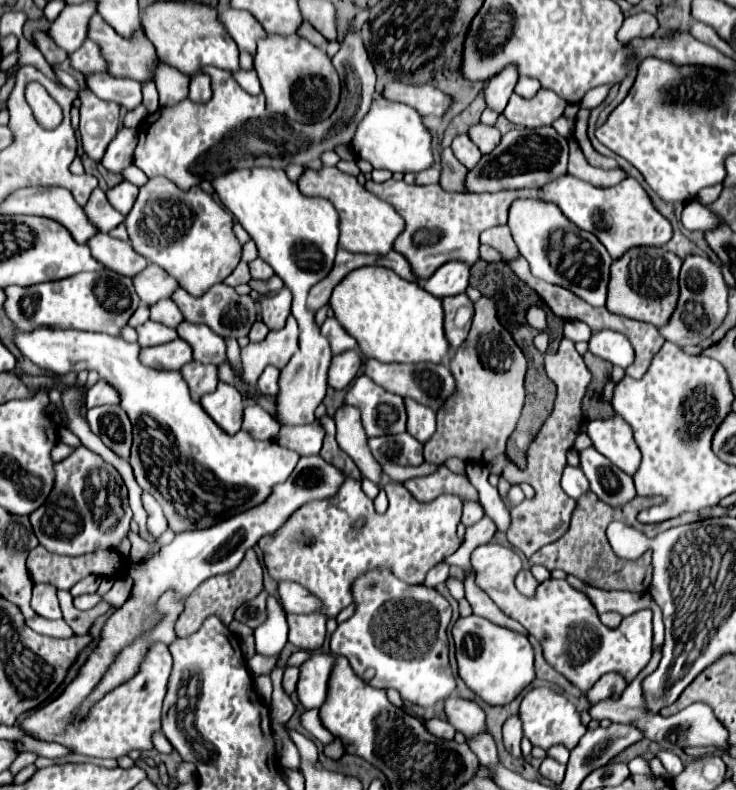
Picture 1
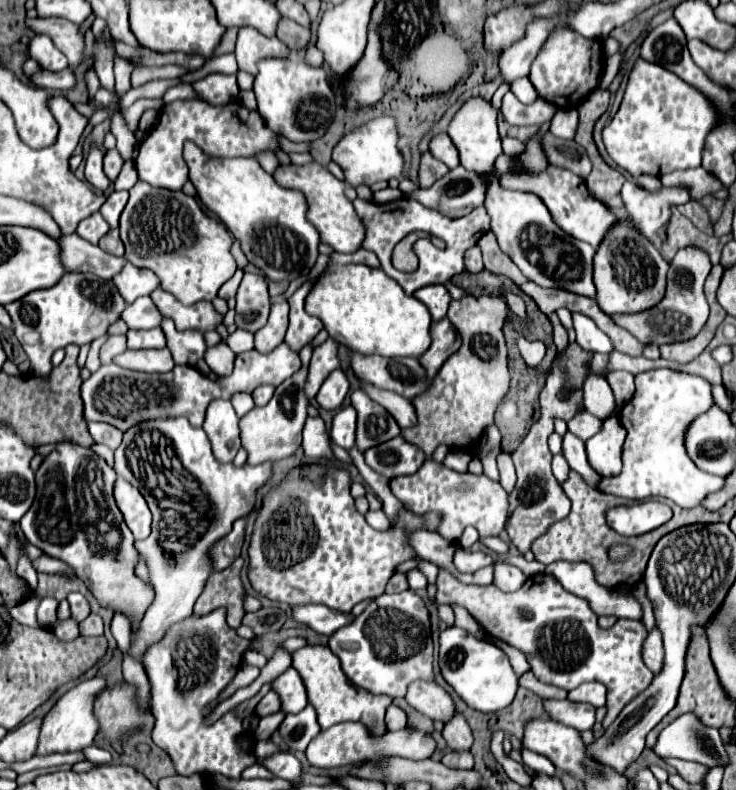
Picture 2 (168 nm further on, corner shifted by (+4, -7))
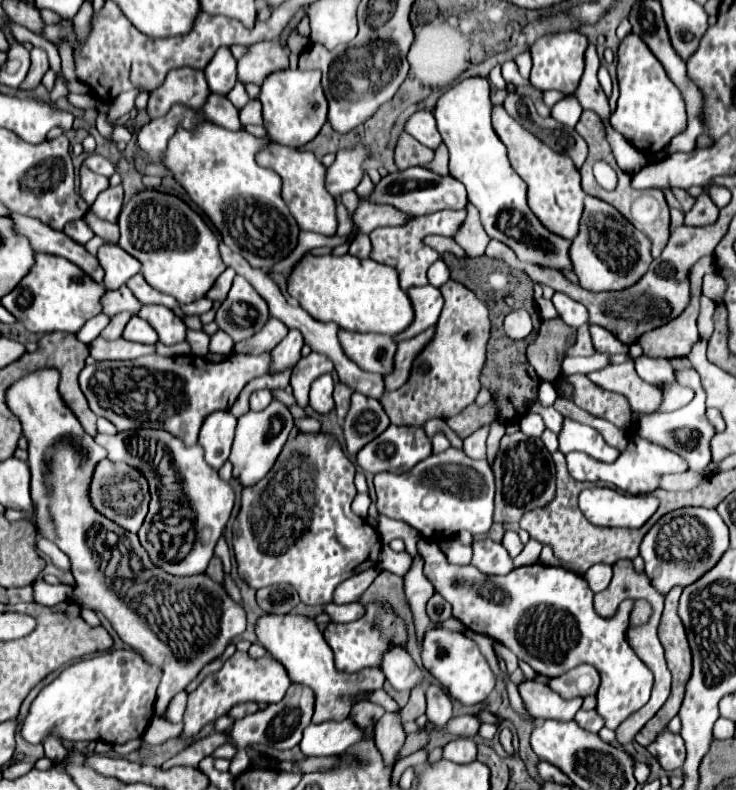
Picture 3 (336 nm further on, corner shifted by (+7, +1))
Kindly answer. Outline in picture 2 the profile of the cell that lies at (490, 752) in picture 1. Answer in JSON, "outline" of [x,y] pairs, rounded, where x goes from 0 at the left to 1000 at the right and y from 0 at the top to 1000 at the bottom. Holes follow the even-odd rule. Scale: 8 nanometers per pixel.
{"outline":[[[620,904],[606,919],[603,919],[603,927],[601,932],[606,934],[609,944],[620,952],[633,952],[641,947],[644,942],[644,932],[641,932],[641,924],[636,919],[636,914],[630,911],[628,904]]]}

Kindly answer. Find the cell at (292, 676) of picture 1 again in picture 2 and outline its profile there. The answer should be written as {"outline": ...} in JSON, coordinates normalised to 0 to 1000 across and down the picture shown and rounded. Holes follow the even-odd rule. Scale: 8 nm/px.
{"outline":[[[364,876],[348,894],[348,904],[351,906],[364,906],[364,904],[375,904],[380,901],[380,881],[375,876]]]}

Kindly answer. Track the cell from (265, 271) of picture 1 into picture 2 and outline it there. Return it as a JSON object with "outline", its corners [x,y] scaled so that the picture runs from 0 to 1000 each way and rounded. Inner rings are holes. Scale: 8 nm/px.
{"outline":[[[332,347],[321,372],[321,410],[329,418],[348,420],[356,415],[367,397],[364,357],[351,347]]]}

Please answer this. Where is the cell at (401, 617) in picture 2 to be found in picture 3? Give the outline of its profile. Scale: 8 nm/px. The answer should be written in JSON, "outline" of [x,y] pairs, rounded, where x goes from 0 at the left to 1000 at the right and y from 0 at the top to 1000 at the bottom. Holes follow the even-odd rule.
{"outline":[[[501,765],[499,775],[493,782],[474,787],[474,790],[447,790],[439,797],[439,805],[444,810],[444,815],[452,823],[455,830],[455,846],[461,851],[488,851],[493,846],[504,846],[504,843],[515,843],[518,841],[518,830],[523,828],[526,820],[531,820],[534,815],[548,818],[553,810],[553,800],[550,800],[550,790],[548,785],[537,782],[529,770],[520,770],[515,765]]]}

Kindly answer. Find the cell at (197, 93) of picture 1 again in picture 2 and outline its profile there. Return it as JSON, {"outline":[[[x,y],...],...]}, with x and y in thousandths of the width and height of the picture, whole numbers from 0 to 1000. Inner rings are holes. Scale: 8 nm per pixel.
{"outline":[[[285,94],[274,101],[266,101],[264,106],[266,119],[280,127],[283,132],[302,132],[310,127],[323,124],[323,106],[321,96],[304,96],[304,94]]]}

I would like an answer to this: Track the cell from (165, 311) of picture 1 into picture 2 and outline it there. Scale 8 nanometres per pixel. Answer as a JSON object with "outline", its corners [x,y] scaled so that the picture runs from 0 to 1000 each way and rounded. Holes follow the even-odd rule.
{"outline":[[[193,375],[190,380],[185,380],[185,382],[179,382],[179,385],[171,387],[171,392],[166,395],[166,403],[171,405],[174,415],[204,418],[204,415],[215,415],[220,410],[223,400],[207,385],[207,377]]]}

